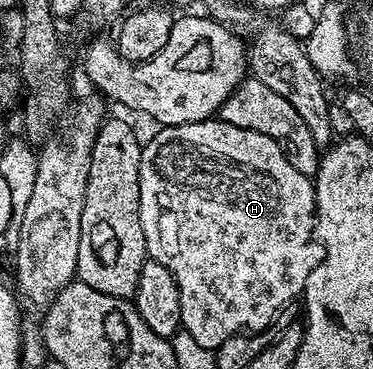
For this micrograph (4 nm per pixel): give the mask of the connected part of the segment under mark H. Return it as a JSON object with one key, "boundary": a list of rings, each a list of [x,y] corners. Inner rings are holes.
{"boundary":[[[211,119],[209,121],[197,121],[196,123],[184,123],[183,125],[167,125],[157,130],[159,133],[149,142],[148,140],[142,146],[142,162],[140,163],[140,227],[144,227],[144,243],[149,260],[156,263],[164,263],[164,267],[168,267],[168,271],[172,271],[172,275],[176,279],[176,287],[180,291],[180,315],[182,316],[182,329],[190,333],[196,339],[196,343],[200,343],[200,347],[208,347],[209,349],[219,349],[224,343],[224,339],[235,335],[250,334],[258,335],[263,331],[262,328],[289,303],[293,297],[301,298],[303,296],[306,284],[308,283],[308,275],[318,265],[320,257],[310,246],[310,240],[315,240],[314,231],[314,183],[313,180],[304,175],[300,175],[300,171],[296,171],[296,167],[292,167],[292,163],[288,163],[288,159],[284,155],[284,151],[280,151],[280,147],[272,139],[268,139],[268,135],[260,135],[260,131],[252,131],[244,127],[232,127],[232,123],[224,123],[220,119]]]}

